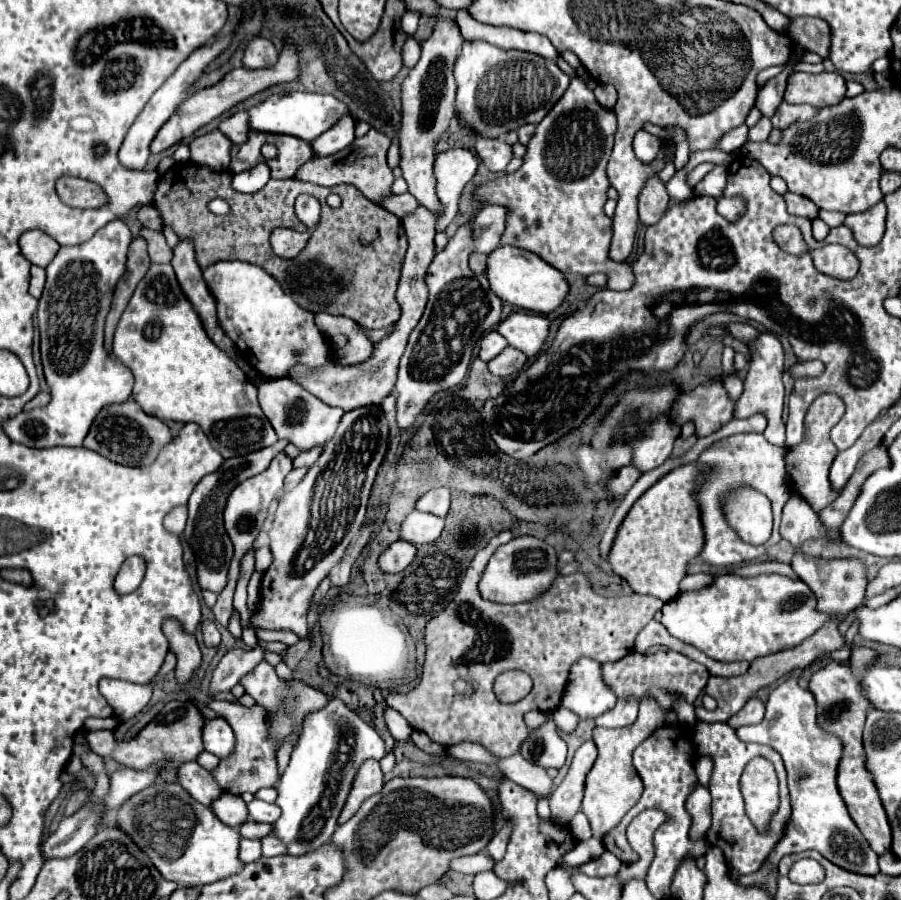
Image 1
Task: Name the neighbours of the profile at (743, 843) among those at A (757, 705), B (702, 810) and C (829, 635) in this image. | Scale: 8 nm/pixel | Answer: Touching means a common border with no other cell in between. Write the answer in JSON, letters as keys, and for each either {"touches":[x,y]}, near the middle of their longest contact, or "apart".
{"A":{"touches":[730,727]},"B":{"touches":[710,812]},"C":{"touches":[711,722]}}

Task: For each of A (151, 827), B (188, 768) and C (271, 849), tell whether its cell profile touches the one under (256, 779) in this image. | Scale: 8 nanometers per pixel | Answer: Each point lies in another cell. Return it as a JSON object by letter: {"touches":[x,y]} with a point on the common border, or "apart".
{"A":"apart","B":{"touches":[215,782]},"C":"apart"}

